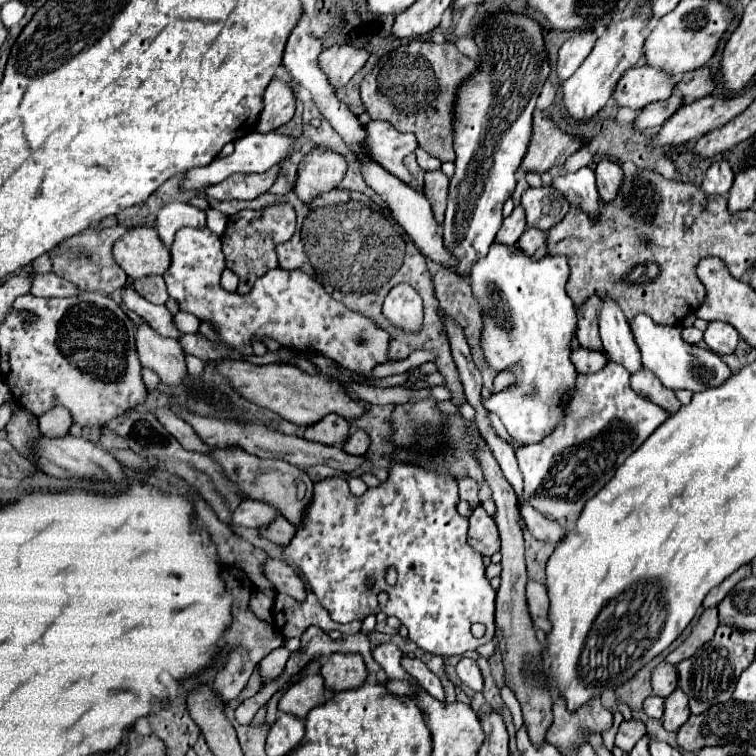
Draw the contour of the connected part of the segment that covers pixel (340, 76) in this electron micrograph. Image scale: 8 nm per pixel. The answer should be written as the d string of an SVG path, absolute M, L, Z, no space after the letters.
M333 45L321 53L319 65L337 91L351 81L351 77L365 65L367 57L369 53L365 49L357 49L351 45Z

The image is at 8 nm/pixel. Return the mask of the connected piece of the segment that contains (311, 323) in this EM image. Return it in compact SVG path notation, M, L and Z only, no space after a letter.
M183 227L177 231L175 243L171 247L171 267L167 269L169 279L165 273L169 297L173 297L179 303L181 311L195 315L203 323L209 323L213 327L215 335L219 335L219 339L225 345L243 349L243 347L251 347L253 339L263 341L265 337L269 337L269 339L279 341L285 347L293 347L297 351L309 351L309 353L317 351L317 353L341 363L343 367L355 371L361 377L365 377L377 363L387 361L387 339L389 339L387 333L383 333L383 329L379 329L371 319L363 317L361 313L349 311L343 303L335 301L307 273L303 273L299 269L285 271L281 267L275 267L269 273L265 273L263 277L259 277L247 295L241 295L237 291L229 293L221 287L220 279L223 269L225 269L225 257L223 257L221 239L217 235L213 235L209 229L193 229L193 227Z

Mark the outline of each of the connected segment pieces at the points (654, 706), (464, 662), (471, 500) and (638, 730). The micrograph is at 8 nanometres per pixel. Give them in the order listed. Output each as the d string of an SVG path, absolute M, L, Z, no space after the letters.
M651 695L645 699L643 703L643 711L649 715L649 717L655 717L655 719L661 719L663 717L663 707L665 707L665 701L663 697L657 697L657 695Z
M463 657L463 659L457 663L457 675L459 675L459 679L461 679L467 687L471 687L471 689L475 689L475 691L481 691L481 689L483 689L481 671L479 671L479 667L477 667L477 663L475 663L473 659Z
M464 477L458 481L459 498L466 500L473 509L479 505L479 486L472 478Z
M629 719L629 721L623 721L621 727L619 727L619 733L615 737L615 745L619 749L623 749L625 753L629 753L633 749L633 745L647 733L645 729L645 723L639 721L639 719Z

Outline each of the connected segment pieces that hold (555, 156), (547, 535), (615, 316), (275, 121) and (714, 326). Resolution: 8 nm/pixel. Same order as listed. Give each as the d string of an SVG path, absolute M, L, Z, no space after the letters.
M535 109L533 115L533 135L527 147L527 155L523 157L521 171L529 173L545 173L555 165L561 165L571 153L575 153L583 143L553 125L543 111Z
M527 501L521 503L521 515L523 515L523 521L525 521L527 529L531 531L531 535L535 539L551 541L553 545L557 545L561 541L561 537L565 535L565 529L555 519L545 517L537 509L531 509L531 505L527 505Z
M605 299L605 305L599 313L599 335L609 361L623 365L629 373L643 369L639 347L635 345L635 337L631 337L631 327L623 311L611 299Z
M273 79L263 93L263 111L259 113L259 121L255 131L267 133L285 125L295 113L295 97L291 85L285 85Z
M711 321L703 339L705 339L705 343L711 351L715 351L719 355L725 355L725 353L735 351L737 341L739 341L739 333L729 323Z

